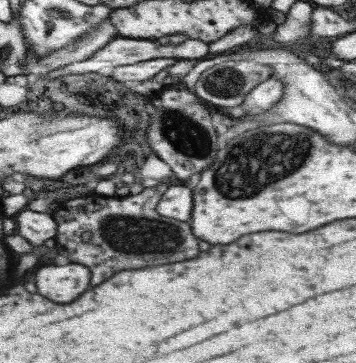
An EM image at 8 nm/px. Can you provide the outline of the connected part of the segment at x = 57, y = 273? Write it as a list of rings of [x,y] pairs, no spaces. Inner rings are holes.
[[[46,265],[36,273],[38,293],[54,303],[72,303],[90,283],[90,271],[84,265]]]

